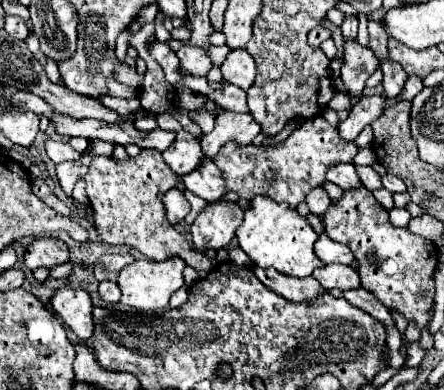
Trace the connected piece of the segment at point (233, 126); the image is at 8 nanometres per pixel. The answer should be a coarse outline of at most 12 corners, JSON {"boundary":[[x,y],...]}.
{"boundary":[[224,112],[200,138],[206,158],[222,144],[250,144],[260,132],[252,114]]}

